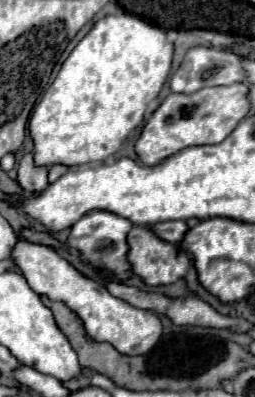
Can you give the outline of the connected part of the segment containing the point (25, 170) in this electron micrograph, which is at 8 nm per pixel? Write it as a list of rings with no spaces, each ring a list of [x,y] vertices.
[[[25,153],[25,155],[21,157],[21,161],[19,161],[17,173],[19,173],[17,181],[19,181],[19,185],[21,185],[25,191],[37,191],[37,189],[45,189],[49,167],[45,167],[45,165],[35,165],[33,153]]]

